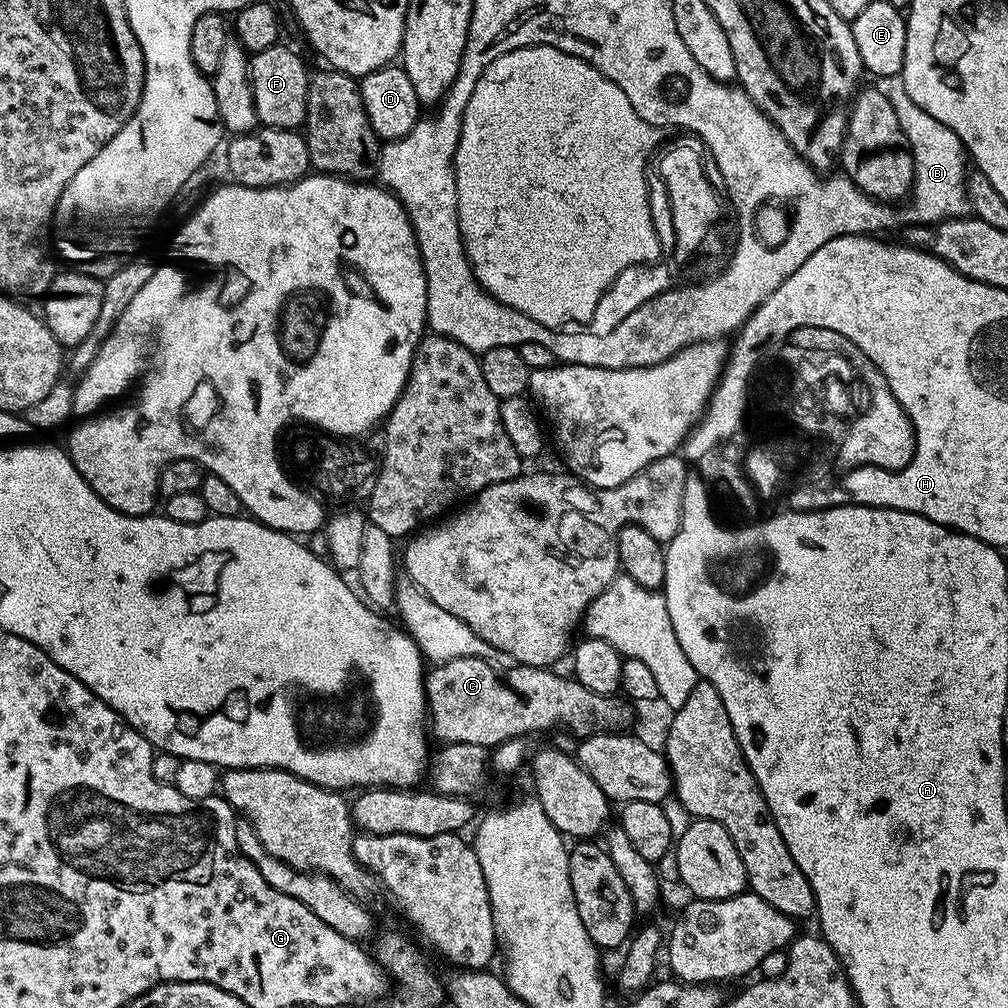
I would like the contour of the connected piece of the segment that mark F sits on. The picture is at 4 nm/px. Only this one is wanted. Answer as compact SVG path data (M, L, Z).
M283 43L270 50L251 53L248 61L248 80L252 87L253 106L259 123L266 128L299 129L308 113L308 82L310 68L292 48Z

